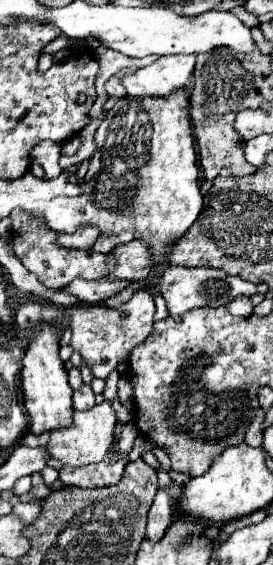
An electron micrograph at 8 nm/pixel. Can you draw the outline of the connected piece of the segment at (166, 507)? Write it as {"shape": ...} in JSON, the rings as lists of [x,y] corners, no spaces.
{"shape":[[[158,489],[154,503],[148,511],[148,527],[146,527],[146,537],[152,537],[152,541],[156,541],[156,537],[160,537],[160,533],[164,533],[164,529],[172,523],[172,497],[168,493],[168,489]]]}

